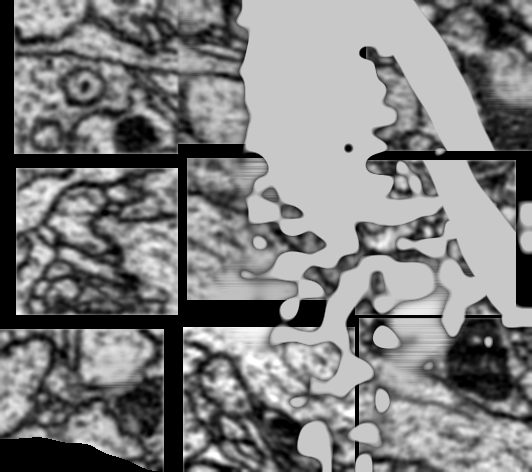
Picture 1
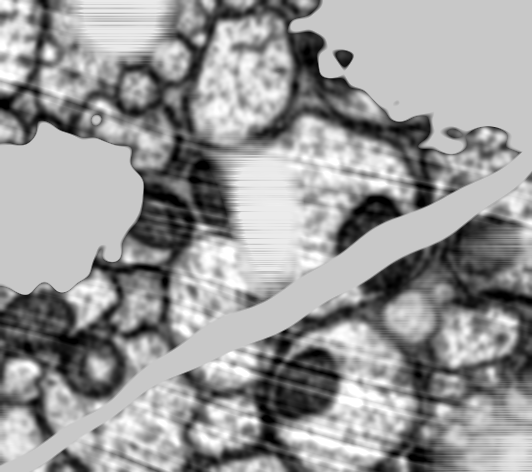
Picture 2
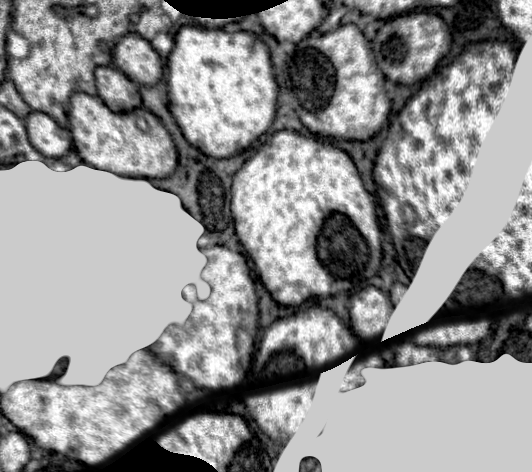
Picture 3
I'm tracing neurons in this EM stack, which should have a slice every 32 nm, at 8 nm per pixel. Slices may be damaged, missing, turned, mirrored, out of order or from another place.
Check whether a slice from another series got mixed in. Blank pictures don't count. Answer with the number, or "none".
1

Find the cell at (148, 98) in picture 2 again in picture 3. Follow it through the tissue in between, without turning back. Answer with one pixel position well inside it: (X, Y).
(117, 90)

